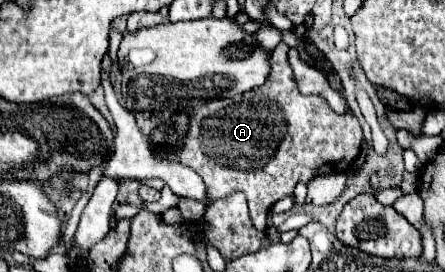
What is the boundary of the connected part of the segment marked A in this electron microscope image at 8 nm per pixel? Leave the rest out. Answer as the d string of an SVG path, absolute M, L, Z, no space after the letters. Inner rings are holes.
M279 43L271 51L269 55L271 73L261 87L255 87L245 95L237 95L233 99L215 99L199 107L189 119L189 129L183 147L177 153L179 163L183 167L193 169L203 179L209 205L229 197L235 191L245 193L249 203L249 217L257 231L263 231L267 227L265 223L267 209L285 195L291 195L299 181L307 183L317 175L349 171L355 157L359 155L363 141L361 125L355 117L335 115L333 109L327 105L327 101L323 101L321 97L299 93L293 81L291 67L287 63L287 51L289 47L285 43Z

